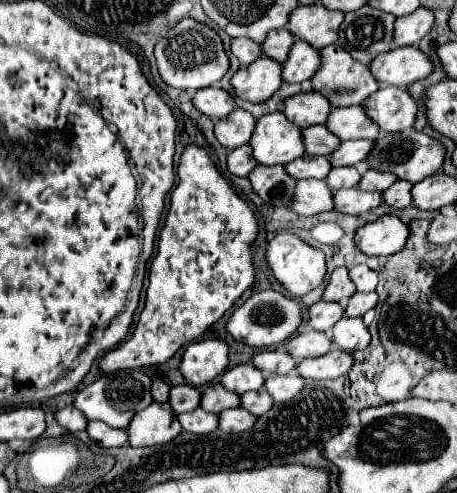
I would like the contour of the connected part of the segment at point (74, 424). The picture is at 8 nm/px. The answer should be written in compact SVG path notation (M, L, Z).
M68 405L64 409L60 409L56 413L56 419L62 427L66 427L68 431L82 431L88 425L88 419L84 419L84 415L80 415L80 411L76 411L74 405Z

